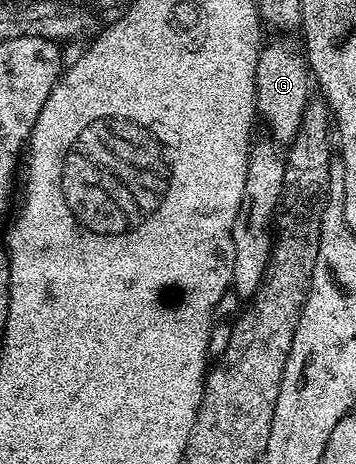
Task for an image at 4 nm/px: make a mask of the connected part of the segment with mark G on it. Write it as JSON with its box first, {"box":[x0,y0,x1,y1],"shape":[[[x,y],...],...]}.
{"box":[256,37,310,145],"shape":[[[280,37],[280,40],[270,44],[268,42],[261,48],[256,77],[256,108],[257,114],[266,121],[272,135],[271,138],[280,145],[289,144],[297,135],[301,127],[302,117],[310,102],[310,69],[303,50]]]}

